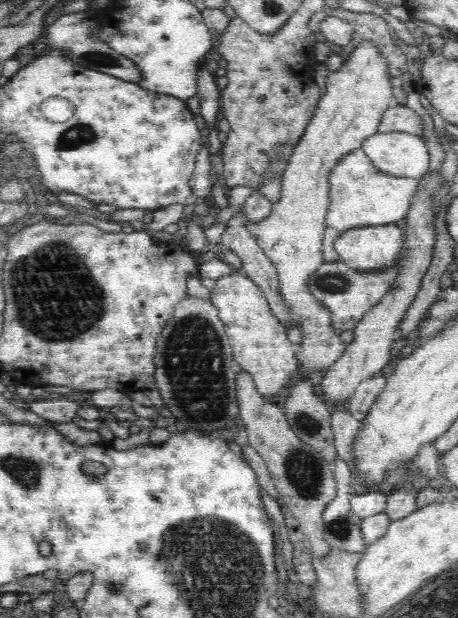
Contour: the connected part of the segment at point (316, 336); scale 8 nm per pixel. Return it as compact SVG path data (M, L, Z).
M370 41L359 44L354 51L343 60L342 66L337 71L328 74L325 84L326 92L320 98L316 112L310 122L307 123L301 140L294 147L292 156L288 160L285 171L281 176L280 198L273 204L270 214L262 222L252 222L248 231L256 240L257 245L264 254L275 264L278 271L280 290L284 304L289 306L293 316L294 328L300 328L304 337L297 347L297 361L302 374L308 378L319 380L322 372L330 369L333 364L344 354L346 344L340 339L340 335L334 325L328 309L318 303L312 293L308 292L306 282L308 278L325 263L322 255L322 242L325 232L326 214L330 197L328 194L328 175L332 173L336 164L354 150L359 150L362 143L370 136L379 132L382 116L392 107L393 86L390 83L390 71L388 61L382 57L380 50Z

